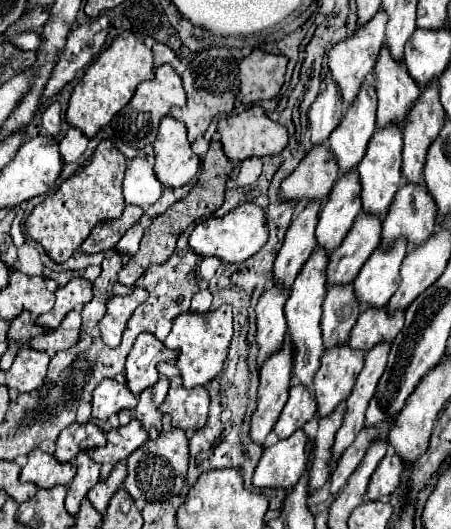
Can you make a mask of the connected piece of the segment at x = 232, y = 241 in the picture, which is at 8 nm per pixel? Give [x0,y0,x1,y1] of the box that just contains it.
[190,202,268,264]

